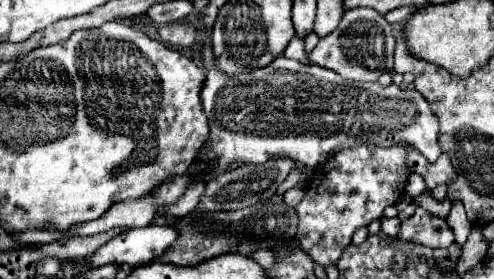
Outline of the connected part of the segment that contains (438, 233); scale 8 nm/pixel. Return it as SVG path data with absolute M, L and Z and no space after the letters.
M417 207L417 211L411 217L401 221L401 229L397 237L417 245L433 247L433 249L449 247L455 241L445 219L431 215L423 207Z

